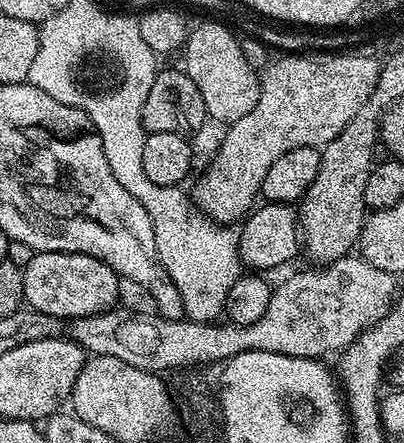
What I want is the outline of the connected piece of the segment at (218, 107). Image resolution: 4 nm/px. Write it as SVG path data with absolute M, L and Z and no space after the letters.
M200 25L189 32L182 50L182 68L194 79L194 87L202 91L202 103L206 103L206 111L213 122L231 123L242 119L242 115L254 111L254 103L258 103L261 78L257 70L246 63L240 42L241 38L235 37L224 25Z

